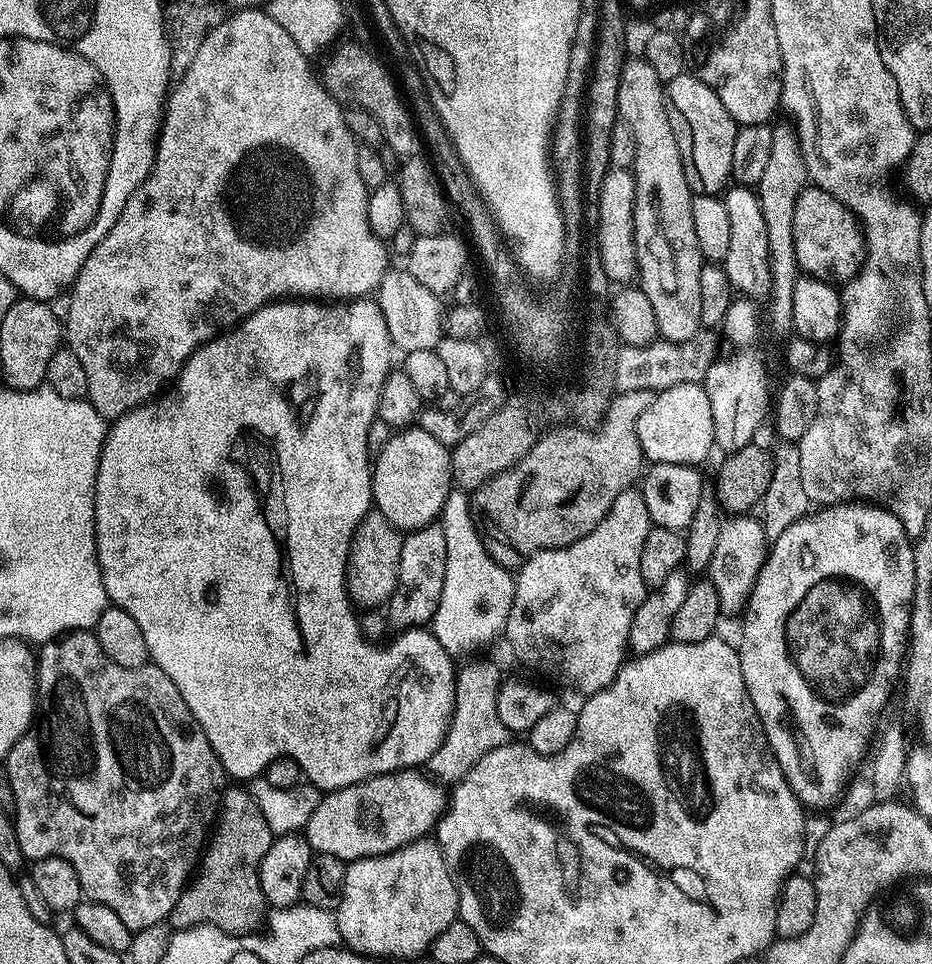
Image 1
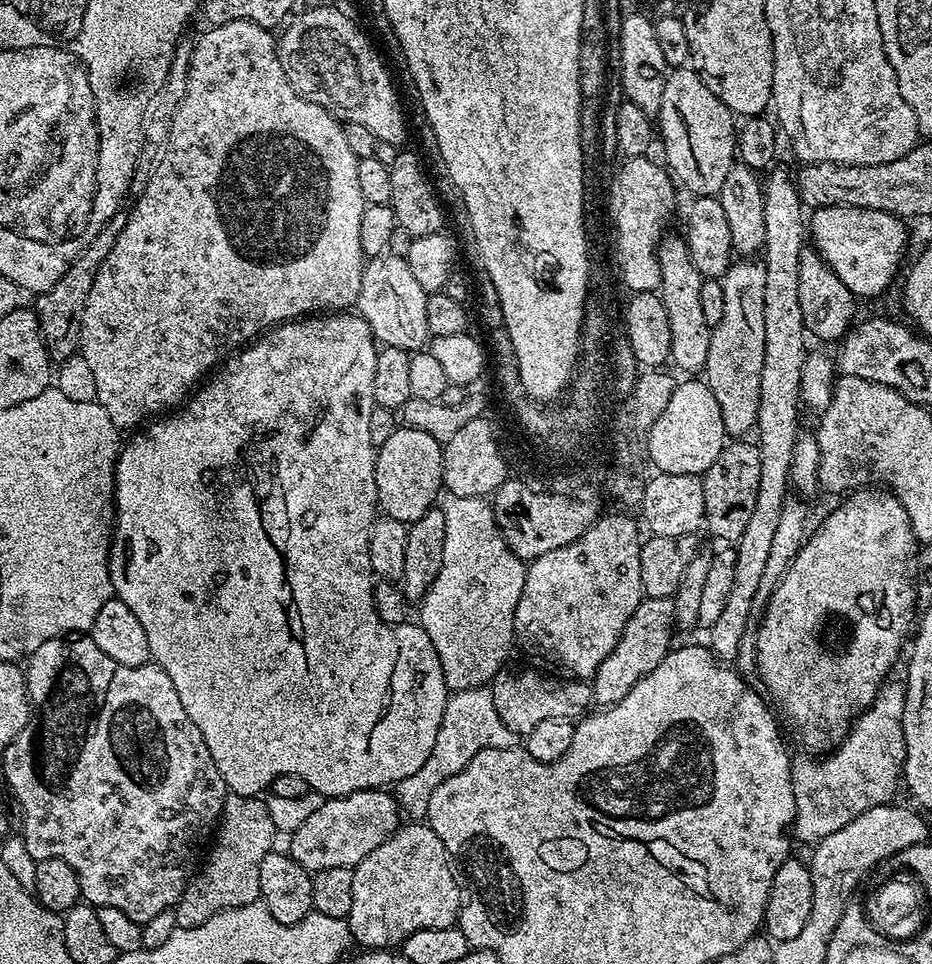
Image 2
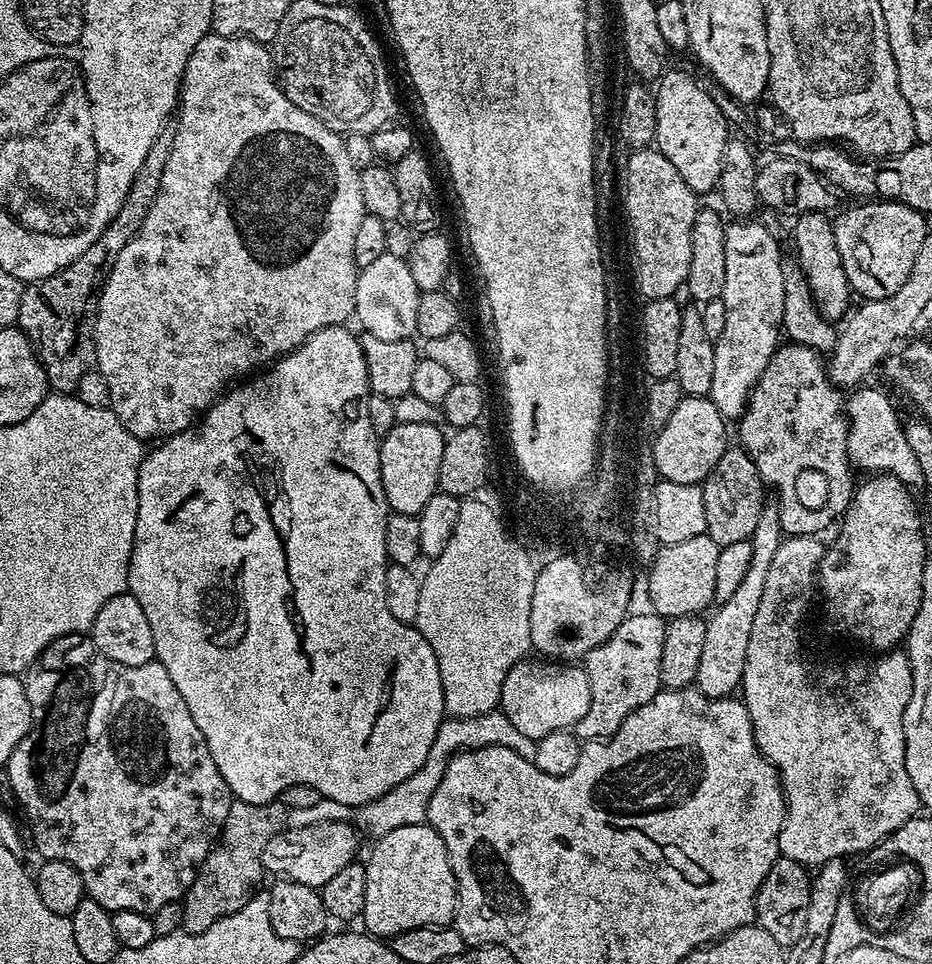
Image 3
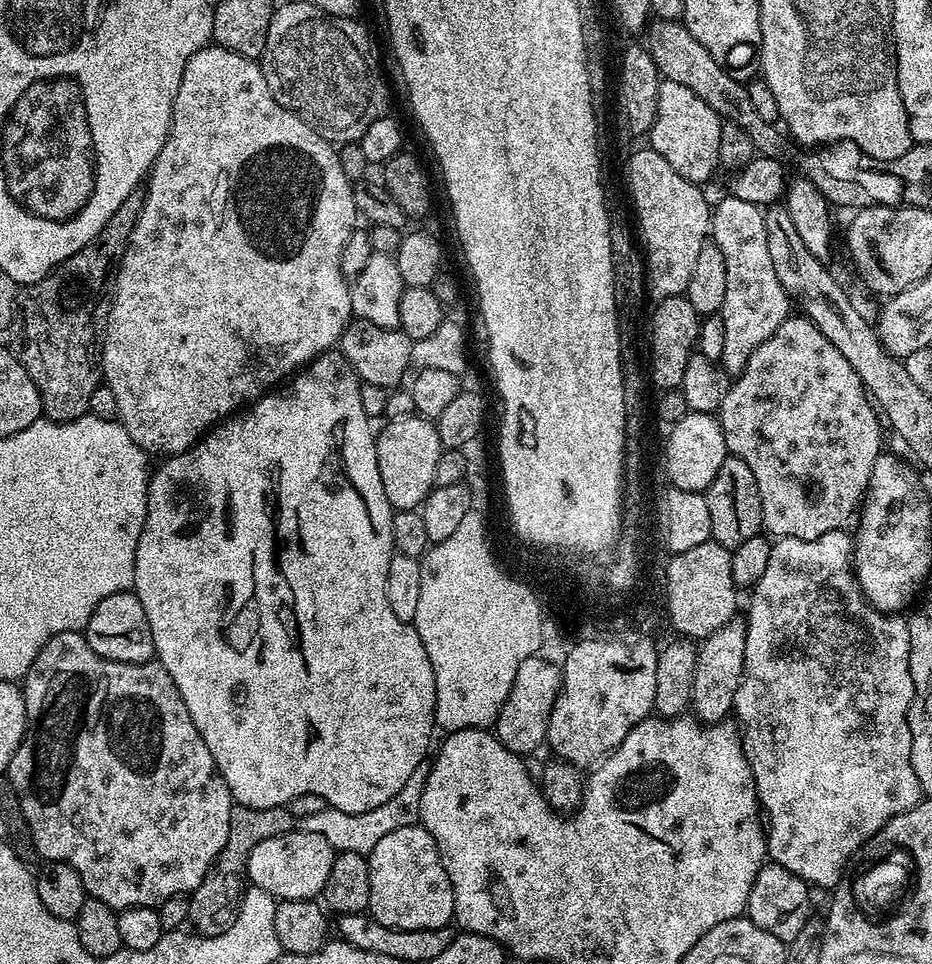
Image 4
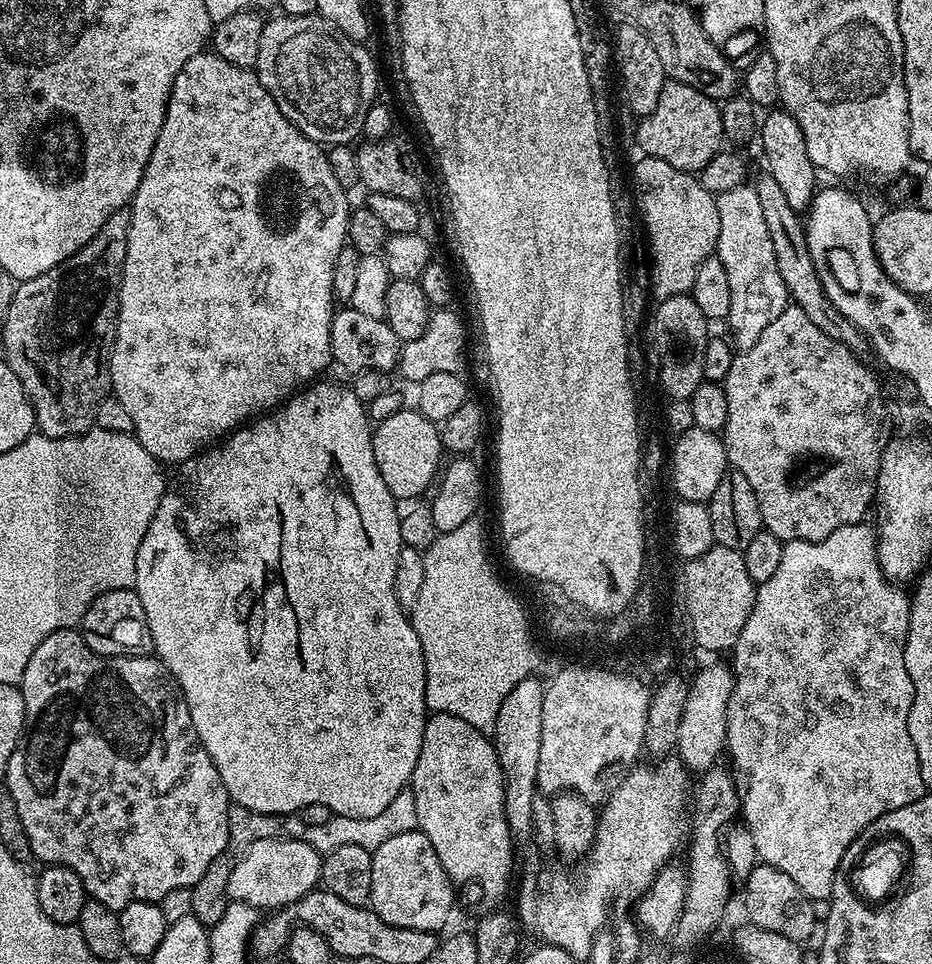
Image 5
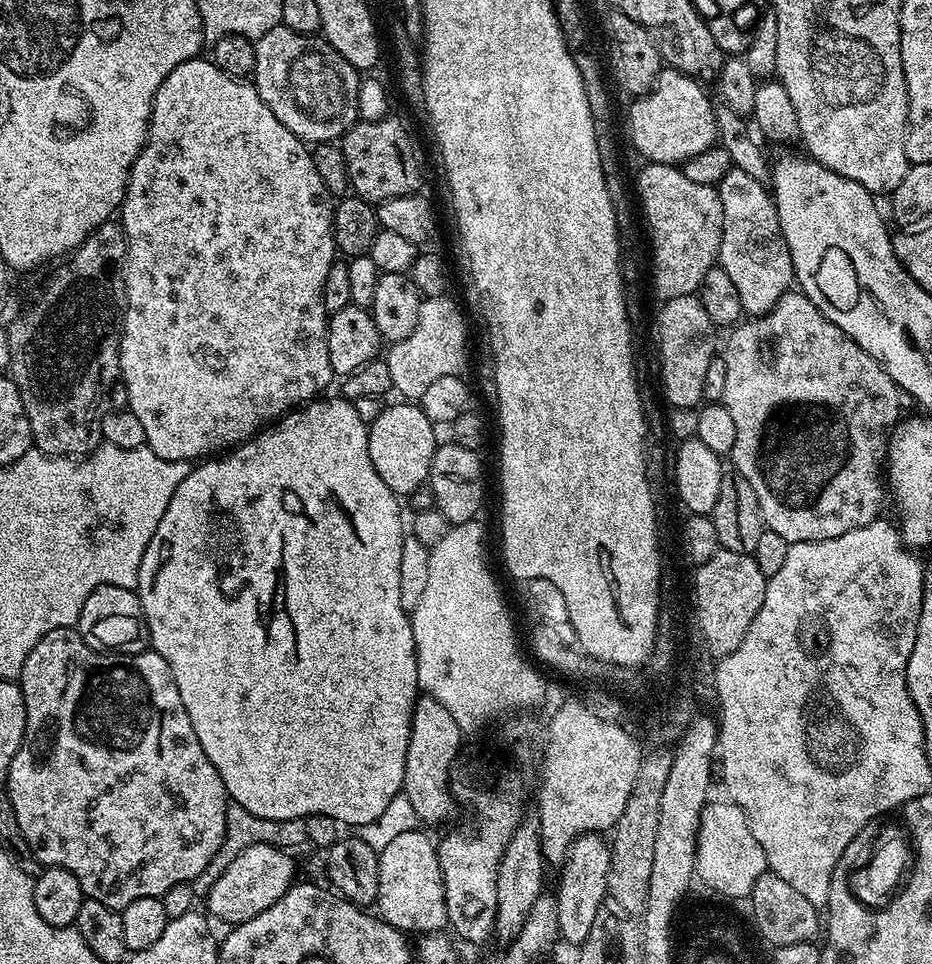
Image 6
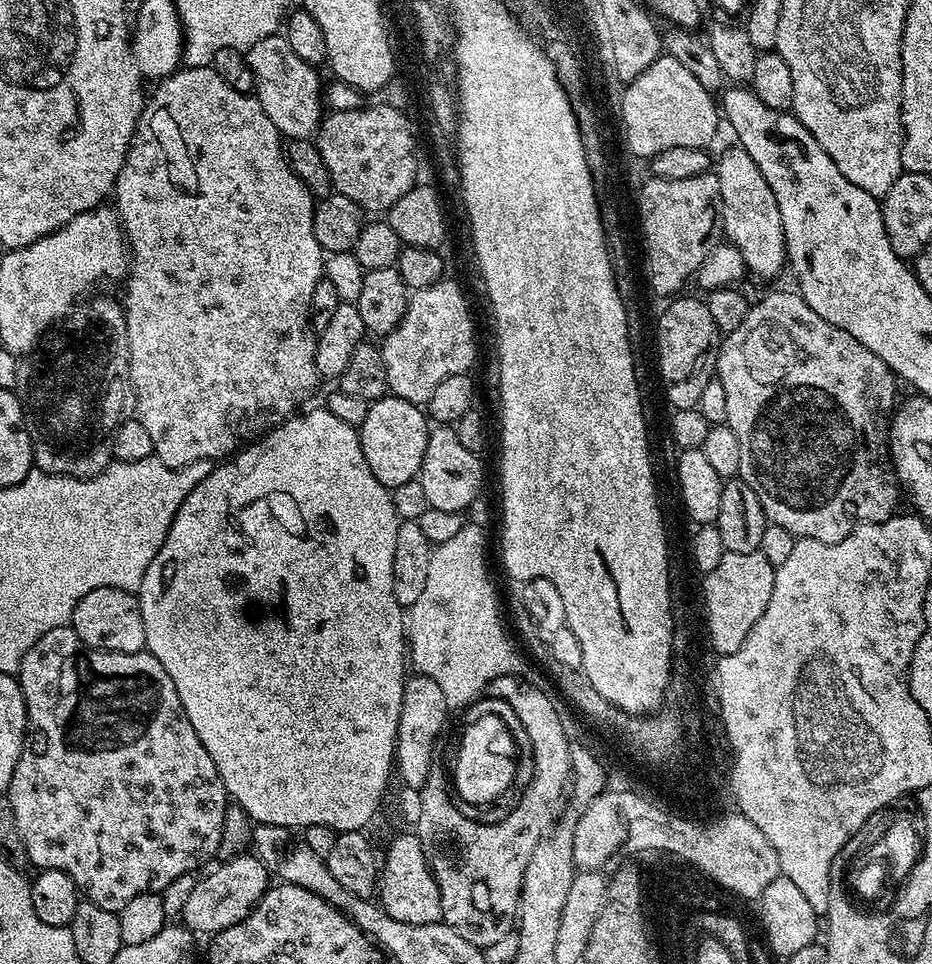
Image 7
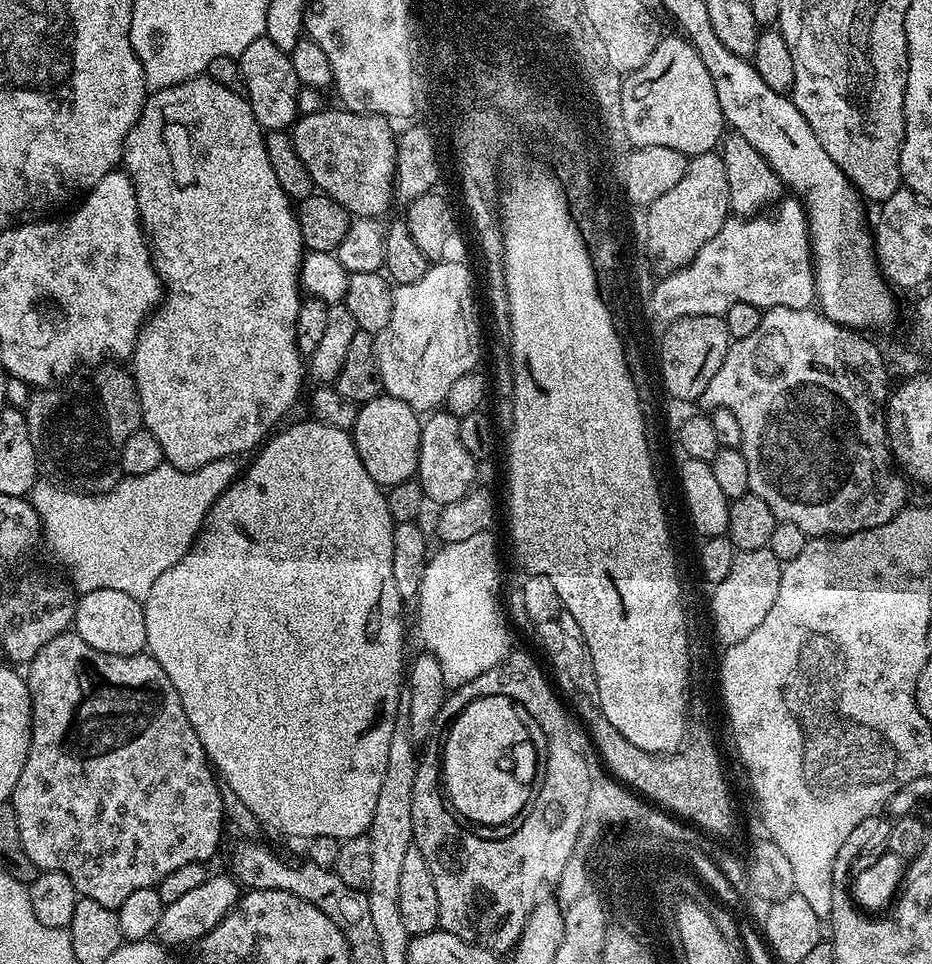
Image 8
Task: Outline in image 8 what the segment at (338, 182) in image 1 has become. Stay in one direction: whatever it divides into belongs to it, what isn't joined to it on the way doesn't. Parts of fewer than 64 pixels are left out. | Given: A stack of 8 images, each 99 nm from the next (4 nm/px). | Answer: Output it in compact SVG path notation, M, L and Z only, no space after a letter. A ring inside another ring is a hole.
M205 74L178 86L153 91L145 99L144 109L124 141L122 164L136 191L140 227L148 237L152 264L162 281L162 299L136 337L136 347L130 357L130 372L136 382L143 427L158 438L165 461L182 472L192 472L195 468L206 466L206 462L240 458L243 452L259 449L269 433L281 423L279 420L295 406L300 387L306 381L306 360L296 345L296 323L302 299L300 263L304 261L306 249L298 230L293 201L288 199L282 186L278 186L278 178L274 178L274 170L266 158L264 133L265 129L254 118L254 110L247 99L237 89L222 86Z

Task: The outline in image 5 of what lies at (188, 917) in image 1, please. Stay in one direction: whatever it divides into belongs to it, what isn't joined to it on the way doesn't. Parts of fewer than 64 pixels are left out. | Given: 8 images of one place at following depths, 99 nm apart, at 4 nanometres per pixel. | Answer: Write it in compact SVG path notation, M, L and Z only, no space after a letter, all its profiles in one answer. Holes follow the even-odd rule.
M233 803L228 809L228 844L224 847L224 852L218 854L218 858L214 858L214 862L210 862L210 870L206 870L206 874L202 874L202 878L198 878L198 882L191 889L192 915L198 918L198 922L202 922L206 926L218 923L222 914L226 914L228 909L230 874L234 874L234 866L238 866L242 854L246 854L246 850L250 850L250 846L254 846L254 842L277 838L300 838L303 837L304 830L304 823L298 814L259 812Z

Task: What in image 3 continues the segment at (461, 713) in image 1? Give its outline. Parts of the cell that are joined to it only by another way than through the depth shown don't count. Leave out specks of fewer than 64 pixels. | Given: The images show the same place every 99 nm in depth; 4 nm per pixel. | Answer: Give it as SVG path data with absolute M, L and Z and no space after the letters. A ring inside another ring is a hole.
M497 710L477 716L448 716L438 726L438 734L434 734L434 743L430 746L430 754L426 754L426 762L406 778L406 782L398 782L386 794L375 797L368 804L359 805L355 809L354 824L361 833L371 838L379 838L390 830L398 830L398 826L414 826L422 824L428 818L428 803L442 780L442 774L453 756L458 752L466 752L473 748L486 746L506 746L506 750L514 750L514 754L522 754L522 758L534 758L536 741L526 737L506 718L506 714Z

